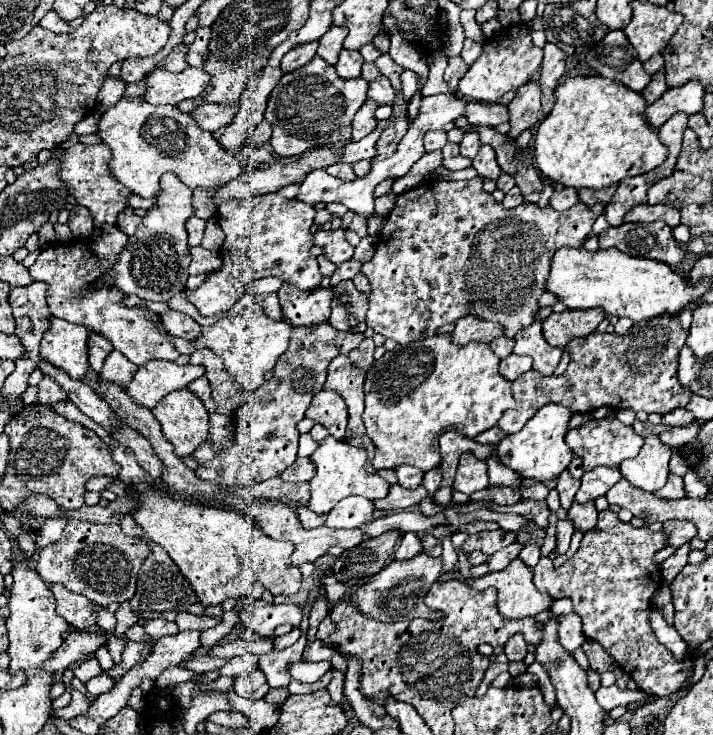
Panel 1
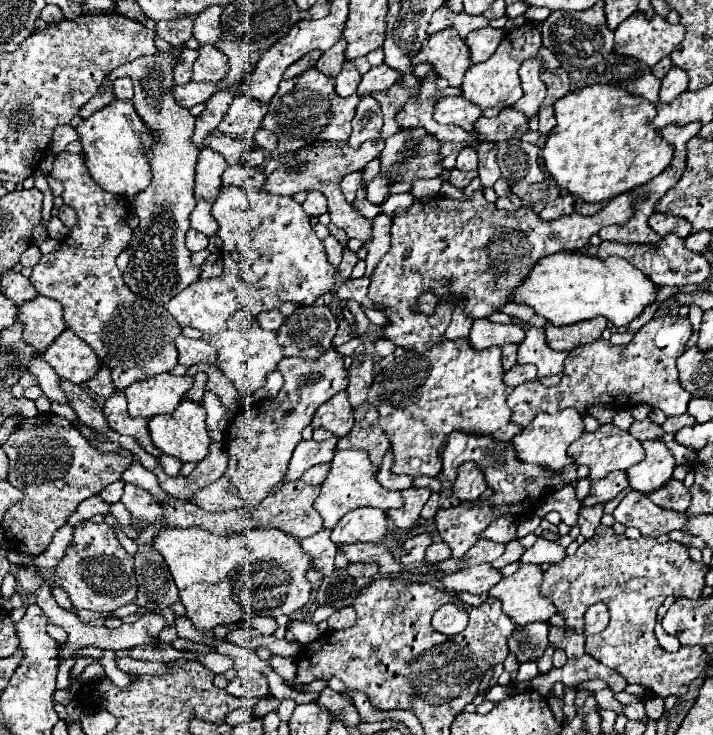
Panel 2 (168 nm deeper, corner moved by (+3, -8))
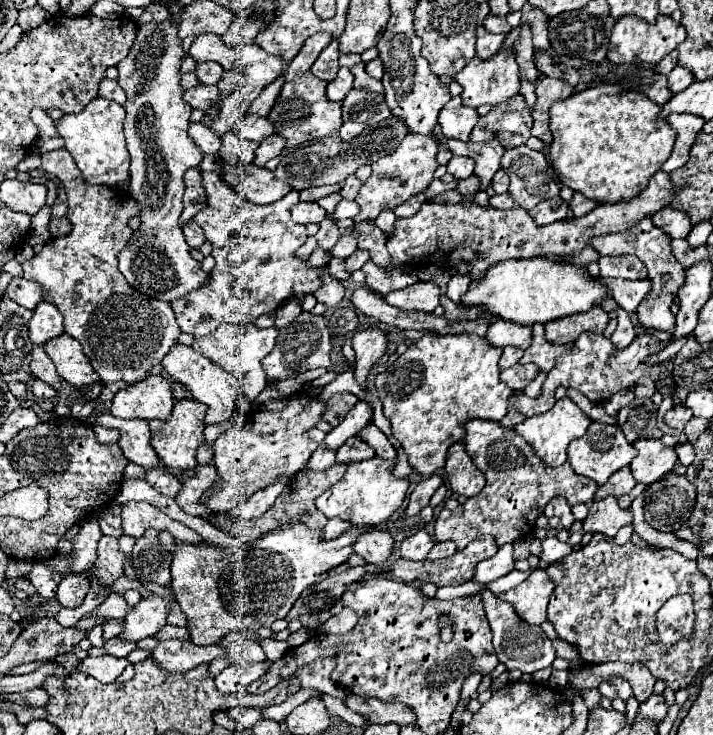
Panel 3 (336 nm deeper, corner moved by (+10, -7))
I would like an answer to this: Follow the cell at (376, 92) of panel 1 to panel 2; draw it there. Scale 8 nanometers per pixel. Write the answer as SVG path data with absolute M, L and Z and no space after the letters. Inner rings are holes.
M385 63L379 67L371 67L369 73L363 75L363 81L357 89L357 95L369 95L371 91L387 91L387 87L391 87L397 79L399 79L399 71L387 67Z

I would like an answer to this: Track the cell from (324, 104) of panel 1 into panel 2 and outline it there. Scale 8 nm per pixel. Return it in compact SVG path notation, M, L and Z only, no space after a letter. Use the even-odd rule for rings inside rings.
M311 67L299 77L281 81L279 91L273 95L269 103L269 113L265 115L261 127L273 131L279 137L277 149L281 155L295 153L319 141L347 143L351 135L351 121L357 103L359 103L359 95L351 95L347 99L339 97L335 93L335 79L325 77L321 71Z

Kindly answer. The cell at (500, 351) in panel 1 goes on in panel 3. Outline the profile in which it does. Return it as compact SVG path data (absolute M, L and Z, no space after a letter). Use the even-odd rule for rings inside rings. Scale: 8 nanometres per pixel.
M506 346L506 348L504 348L504 354L502 354L502 358L500 358L500 368L504 370L504 368L514 366L514 364L522 358L522 354L524 354L524 350L520 350L520 348L516 348L516 346Z

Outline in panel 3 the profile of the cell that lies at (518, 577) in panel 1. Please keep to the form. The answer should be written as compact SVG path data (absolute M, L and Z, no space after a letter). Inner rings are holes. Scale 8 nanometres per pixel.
M534 568L530 570L528 578L520 586L504 594L498 594L498 598L504 602L510 602L516 614L528 624L542 624L546 620L550 590L554 590L552 580L546 576L542 568Z

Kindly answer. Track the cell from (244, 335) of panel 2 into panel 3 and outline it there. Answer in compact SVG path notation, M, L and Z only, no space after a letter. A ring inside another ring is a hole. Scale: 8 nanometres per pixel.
M220 324L212 334L196 338L192 342L192 348L230 372L238 380L242 396L248 398L248 402L254 402L258 394L266 388L266 372L262 370L260 360L274 348L276 336L276 328L256 328L254 324Z

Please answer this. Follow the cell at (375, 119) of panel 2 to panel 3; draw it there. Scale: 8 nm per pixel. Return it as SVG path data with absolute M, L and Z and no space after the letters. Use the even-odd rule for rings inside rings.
M350 90L342 100L344 124L340 128L340 138L350 142L362 130L390 116L390 108L384 100L384 94L370 94L366 90Z

